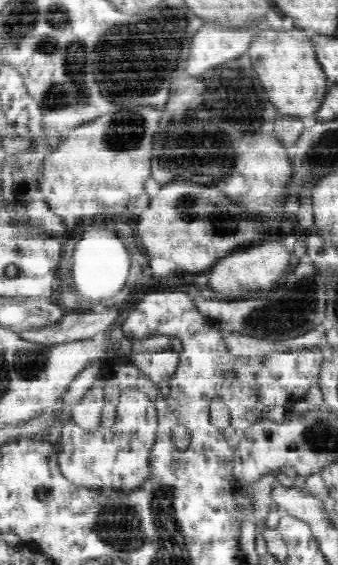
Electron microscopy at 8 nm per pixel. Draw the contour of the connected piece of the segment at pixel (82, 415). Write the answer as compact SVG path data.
M99 377L93 382L93 387L86 392L81 400L71 406L72 415L69 419L77 422L83 428L95 428L97 433L101 428L100 415L104 406L104 385Z

